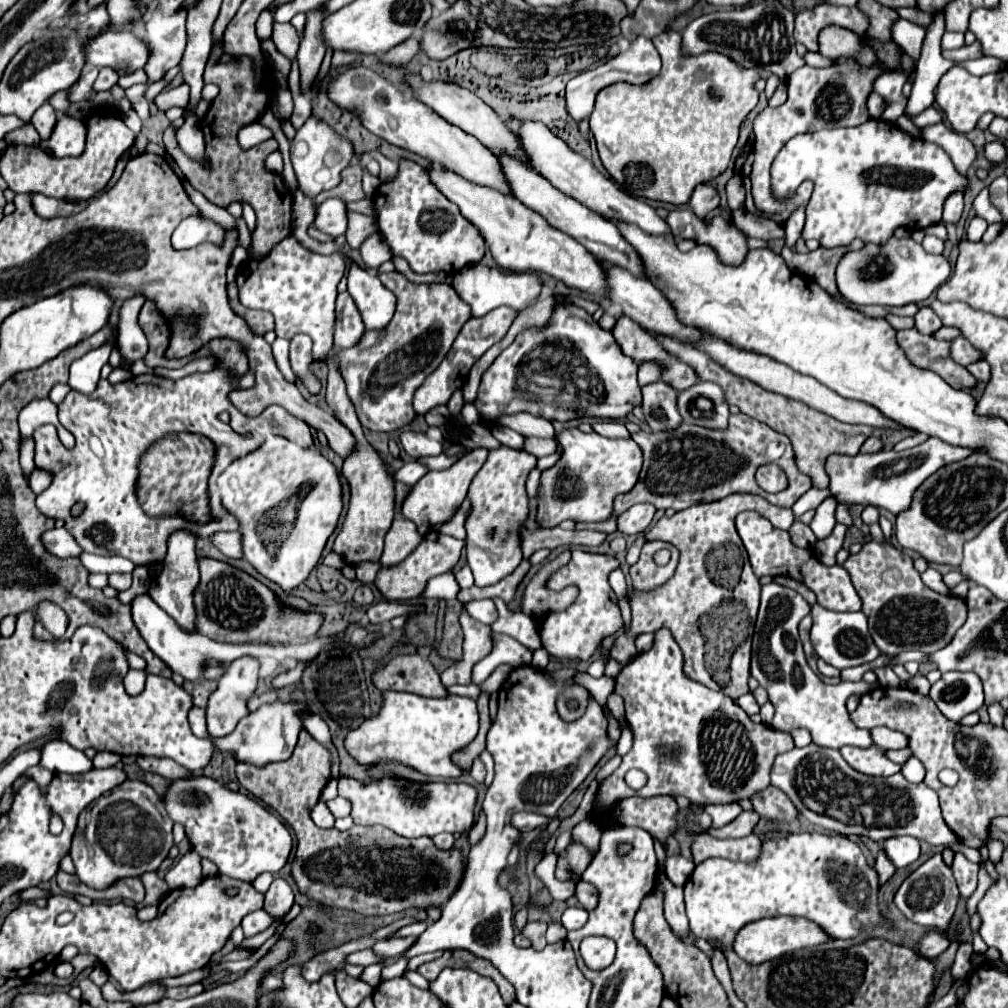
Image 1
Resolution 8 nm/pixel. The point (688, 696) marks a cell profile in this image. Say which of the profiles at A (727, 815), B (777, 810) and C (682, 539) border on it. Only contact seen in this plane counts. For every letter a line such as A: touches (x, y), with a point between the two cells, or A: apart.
A: touches (719, 804)
B: touches (759, 792)
C: touches (682, 665)

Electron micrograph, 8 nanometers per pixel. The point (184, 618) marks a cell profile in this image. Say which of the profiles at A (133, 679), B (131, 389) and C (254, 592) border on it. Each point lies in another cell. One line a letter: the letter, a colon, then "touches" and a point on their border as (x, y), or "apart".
A: apart
B: touches (171, 533)
C: touches (193, 593)

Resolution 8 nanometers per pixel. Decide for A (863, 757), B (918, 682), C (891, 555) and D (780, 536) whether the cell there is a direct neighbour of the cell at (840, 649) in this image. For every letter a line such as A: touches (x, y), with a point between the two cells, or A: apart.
A: apart
B: apart
C: touches (869, 631)
D: touches (836, 610)

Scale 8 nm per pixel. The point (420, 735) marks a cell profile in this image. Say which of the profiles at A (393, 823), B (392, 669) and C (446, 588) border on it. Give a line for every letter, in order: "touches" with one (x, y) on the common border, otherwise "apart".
A: touches (442, 779)
B: touches (415, 693)
C: apart

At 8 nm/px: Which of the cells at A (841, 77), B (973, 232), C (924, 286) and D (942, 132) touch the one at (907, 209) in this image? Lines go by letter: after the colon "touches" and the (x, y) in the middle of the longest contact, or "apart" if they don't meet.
A: touches (806, 132)
B: apart
C: touches (878, 245)
D: touches (947, 154)

